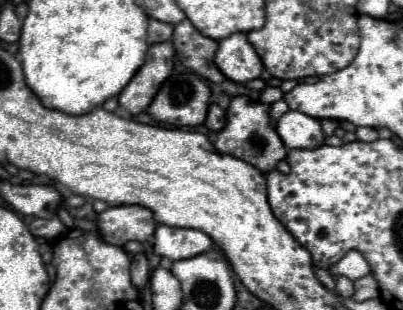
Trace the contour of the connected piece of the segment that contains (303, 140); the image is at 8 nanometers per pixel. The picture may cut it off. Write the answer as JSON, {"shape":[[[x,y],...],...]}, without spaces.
{"shape":[[[288,111],[276,121],[276,131],[288,149],[314,149],[324,143],[320,121],[300,111]]]}

